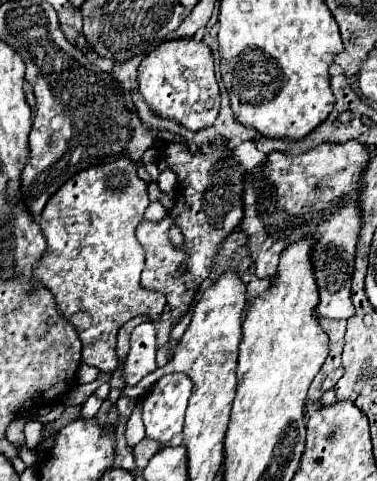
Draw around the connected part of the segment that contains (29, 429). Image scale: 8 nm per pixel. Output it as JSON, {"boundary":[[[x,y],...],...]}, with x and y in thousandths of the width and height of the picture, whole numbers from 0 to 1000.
{"boundary":[[[77,875],[66,884],[66,913],[72,913],[72,933],[77,938],[93,938],[109,925],[114,909],[119,909],[119,884],[114,879]]]}

